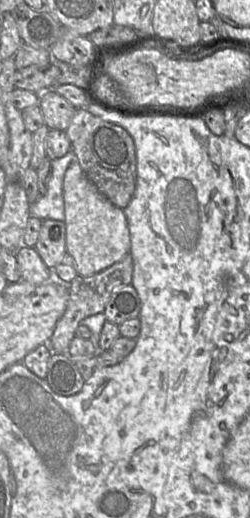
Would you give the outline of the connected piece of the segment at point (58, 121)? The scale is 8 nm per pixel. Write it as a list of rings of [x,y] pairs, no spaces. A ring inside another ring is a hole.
[[[55,89],[45,90],[40,94],[39,107],[44,124],[49,129],[65,131],[71,123],[76,108]]]

